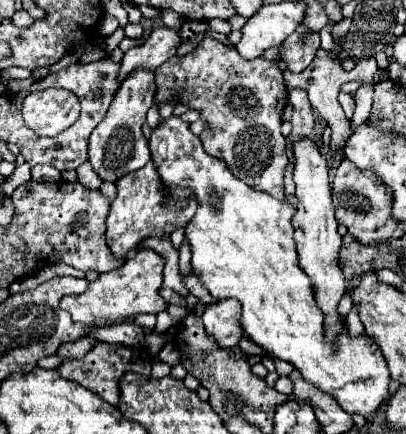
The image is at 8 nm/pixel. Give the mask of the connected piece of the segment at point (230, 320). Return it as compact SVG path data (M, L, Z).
M223 299L211 305L205 305L203 309L203 325L209 337L219 347L235 347L243 335L243 329L239 325L239 301L235 299Z

